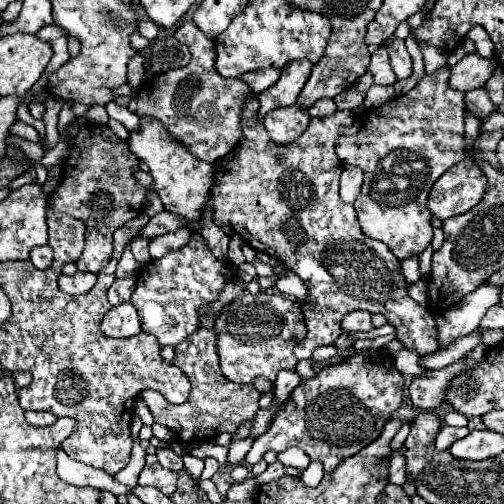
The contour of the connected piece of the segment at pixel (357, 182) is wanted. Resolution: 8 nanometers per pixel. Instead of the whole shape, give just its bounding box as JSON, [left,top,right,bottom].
[340,165,364,203]

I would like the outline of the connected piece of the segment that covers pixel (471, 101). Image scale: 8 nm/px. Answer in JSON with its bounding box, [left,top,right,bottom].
[466,87,494,117]

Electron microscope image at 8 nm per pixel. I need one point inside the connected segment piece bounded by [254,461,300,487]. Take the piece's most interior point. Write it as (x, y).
(276, 470)

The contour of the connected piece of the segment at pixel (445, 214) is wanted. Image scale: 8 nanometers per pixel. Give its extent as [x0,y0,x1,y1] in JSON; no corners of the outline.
[428,157,486,221]

